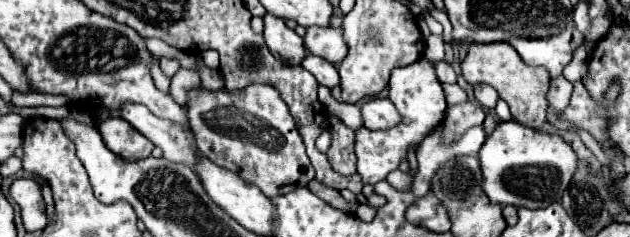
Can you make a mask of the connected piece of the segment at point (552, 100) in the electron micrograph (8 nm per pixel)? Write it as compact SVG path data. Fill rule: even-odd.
M559 76L559 78L555 78L555 80L551 82L549 94L547 94L547 102L549 102L549 106L553 108L553 112L555 112L557 116L561 116L561 112L569 106L571 92L573 92L573 84L567 82L563 76Z

